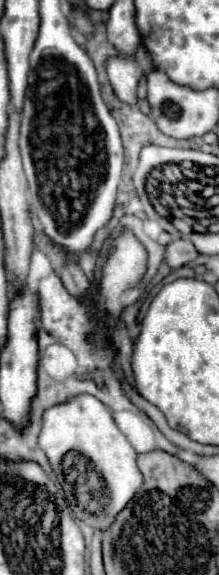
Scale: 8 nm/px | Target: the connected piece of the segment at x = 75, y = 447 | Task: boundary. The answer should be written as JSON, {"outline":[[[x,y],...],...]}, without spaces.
{"outline":[[[78,395],[68,403],[48,409],[38,445],[46,453],[76,519],[100,531],[106,531],[114,523],[144,481],[136,465],[138,453],[158,449],[154,427],[140,415],[128,409],[114,413],[92,395]]]}

